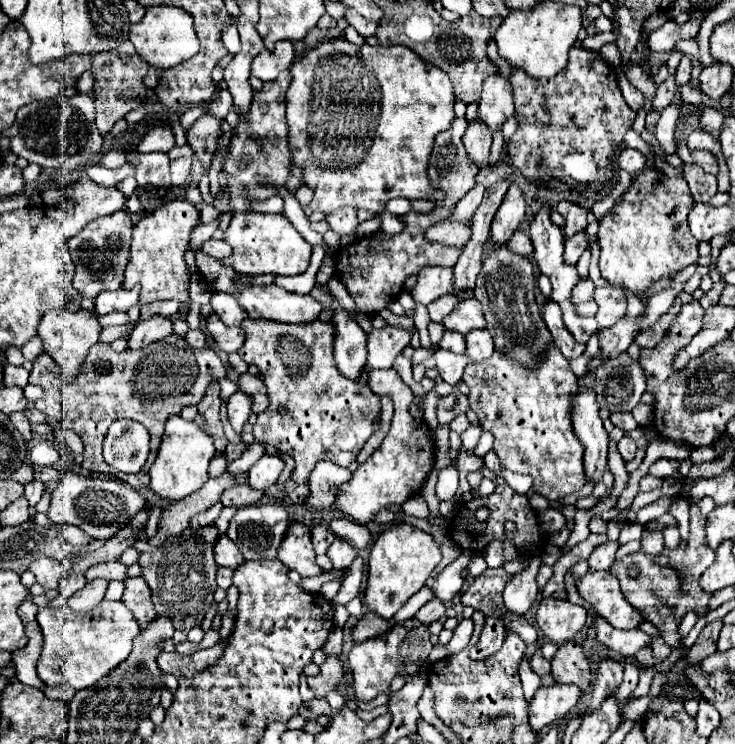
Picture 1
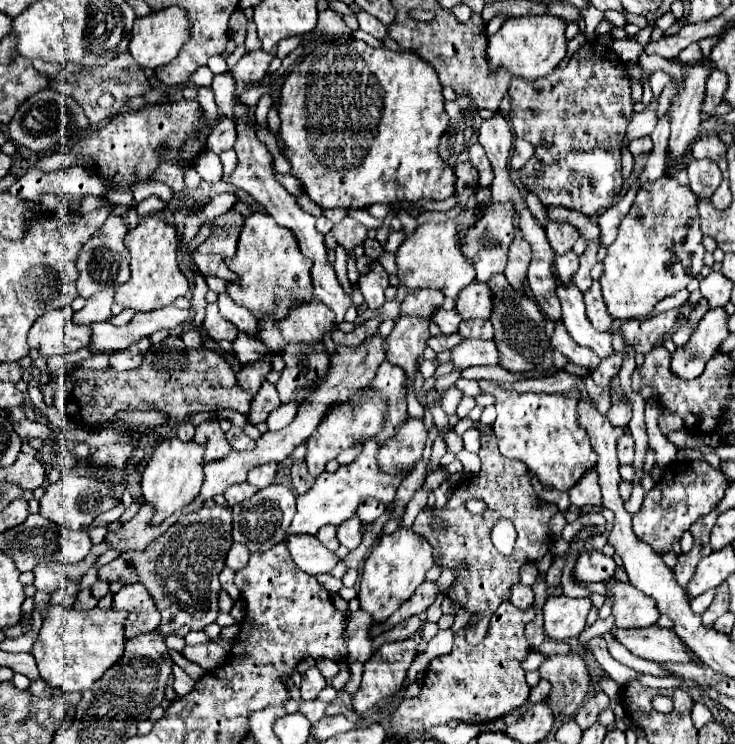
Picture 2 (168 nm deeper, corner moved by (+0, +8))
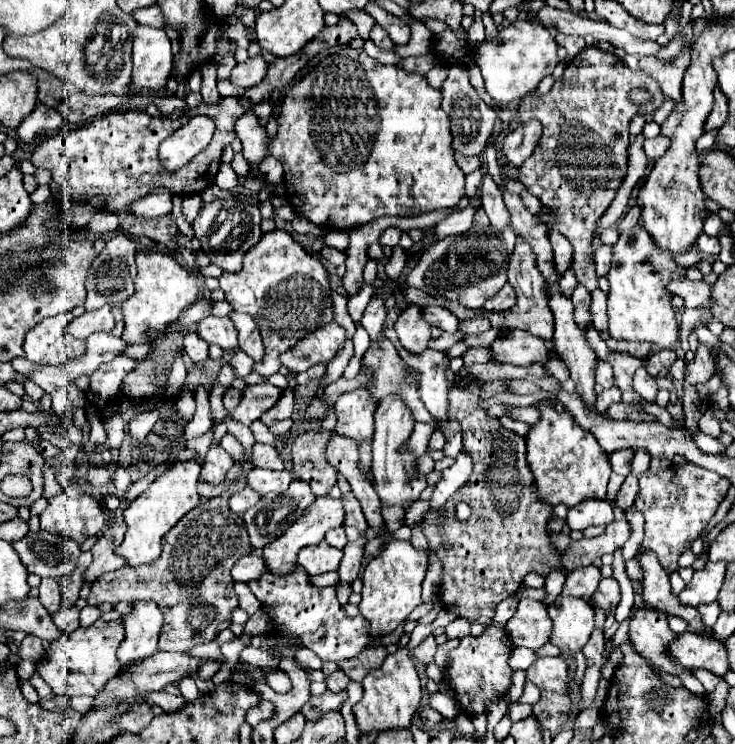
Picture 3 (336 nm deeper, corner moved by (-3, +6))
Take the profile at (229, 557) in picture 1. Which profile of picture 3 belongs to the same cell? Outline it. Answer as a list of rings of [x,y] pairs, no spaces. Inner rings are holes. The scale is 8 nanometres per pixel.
[[[247,554],[235,562],[235,566],[231,568],[231,576],[237,582],[249,582],[249,580],[259,578],[263,574],[263,570],[265,570],[263,558],[257,554]]]

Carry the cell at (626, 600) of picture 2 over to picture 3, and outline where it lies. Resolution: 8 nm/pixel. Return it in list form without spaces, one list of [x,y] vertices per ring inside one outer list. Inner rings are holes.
[[[633,608],[629,618],[629,638],[641,656],[649,658],[657,668],[679,676],[689,692],[703,694],[703,686],[693,673],[681,670],[681,666],[671,662],[665,654],[665,644],[675,638],[667,626],[667,614],[653,608]]]

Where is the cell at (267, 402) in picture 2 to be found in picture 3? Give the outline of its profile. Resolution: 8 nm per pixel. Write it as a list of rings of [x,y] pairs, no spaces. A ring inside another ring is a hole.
[[[287,388],[287,390],[283,392],[283,396],[279,398],[279,402],[277,402],[271,410],[267,410],[267,414],[263,414],[261,422],[267,424],[267,426],[271,426],[271,424],[277,422],[277,420],[291,418],[291,414],[293,414],[293,390]]]

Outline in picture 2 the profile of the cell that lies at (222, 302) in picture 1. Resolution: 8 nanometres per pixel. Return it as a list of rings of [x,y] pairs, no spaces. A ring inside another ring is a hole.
[[[220,294],[220,296],[218,296],[218,306],[220,306],[220,314],[222,314],[228,322],[232,322],[240,332],[244,332],[244,334],[248,334],[248,336],[254,336],[254,334],[256,334],[258,322],[256,322],[256,318],[252,316],[252,312],[248,312],[246,308],[238,306],[236,302],[232,302],[232,298],[226,296],[226,294]]]

